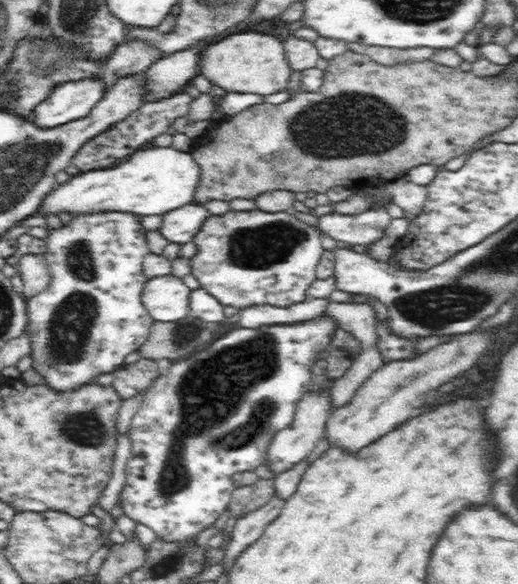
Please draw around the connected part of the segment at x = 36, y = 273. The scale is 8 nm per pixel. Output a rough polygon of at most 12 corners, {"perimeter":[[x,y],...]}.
{"perimeter":[[26,253],[16,267],[26,298],[48,288],[42,254]]}

